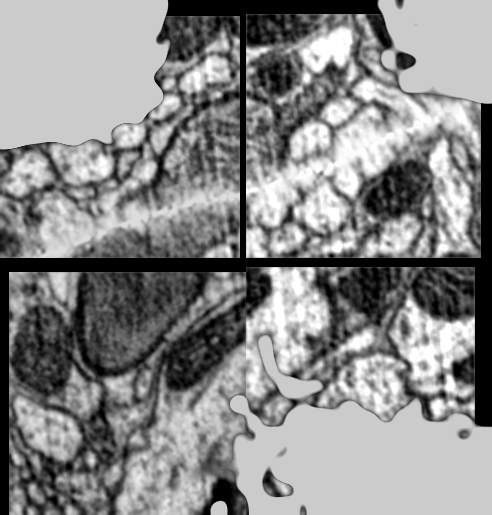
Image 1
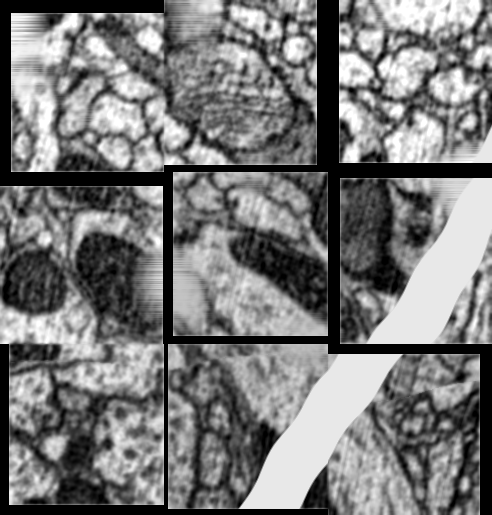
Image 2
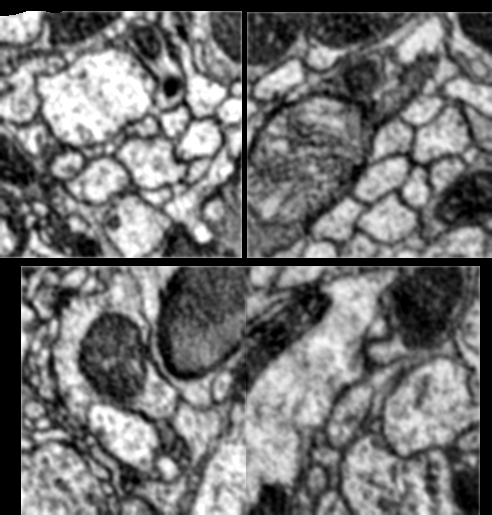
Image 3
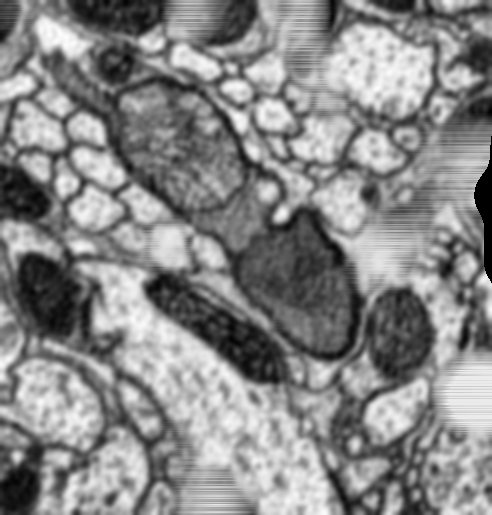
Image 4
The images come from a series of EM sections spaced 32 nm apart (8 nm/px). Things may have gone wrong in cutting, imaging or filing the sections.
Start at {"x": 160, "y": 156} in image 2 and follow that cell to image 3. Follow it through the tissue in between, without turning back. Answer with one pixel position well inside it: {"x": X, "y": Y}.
{"x": 416, "y": 192}

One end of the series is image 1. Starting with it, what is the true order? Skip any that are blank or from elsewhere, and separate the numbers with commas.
1, 4, 3, 2

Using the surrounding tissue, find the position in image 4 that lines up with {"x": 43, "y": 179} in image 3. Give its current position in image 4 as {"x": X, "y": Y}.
{"x": 435, "y": 148}

